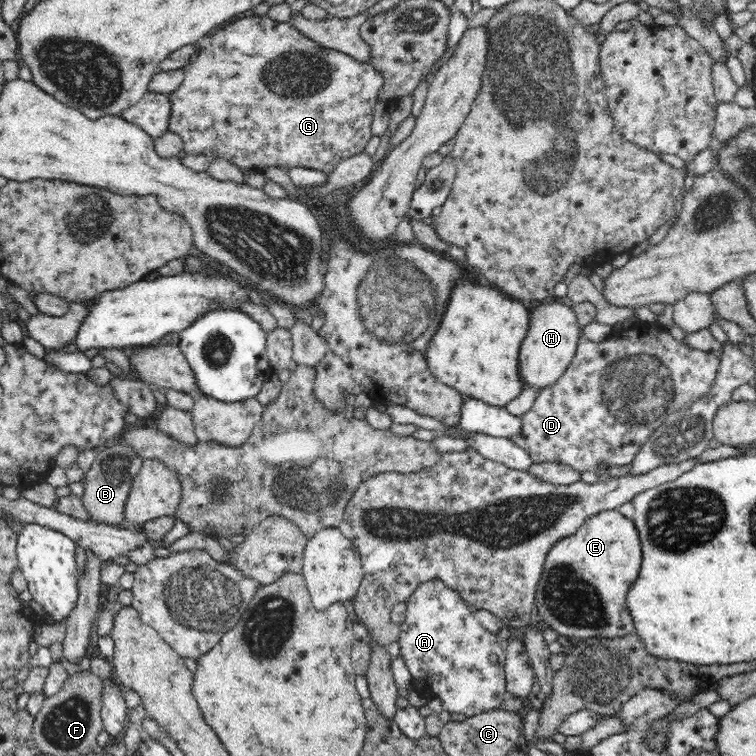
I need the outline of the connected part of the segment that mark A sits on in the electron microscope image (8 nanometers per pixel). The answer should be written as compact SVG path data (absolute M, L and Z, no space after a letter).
M431 580L419 584L411 594L407 601L406 618L399 625L399 656L410 671L411 688L426 703L438 698L443 710L450 715L463 714L472 717L496 710L501 706L507 693L505 649L502 640L497 634L482 626L474 617L474 612L475 609L450 586L440 580Z

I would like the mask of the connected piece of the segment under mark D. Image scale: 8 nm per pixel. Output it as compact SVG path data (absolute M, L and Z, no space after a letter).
M637 320L602 342L592 342L580 332L576 354L564 375L552 386L539 390L530 410L520 417L520 430L508 439L526 450L534 463L565 464L579 473L594 471L598 464L626 466L662 426L667 414L687 409L708 394L719 367L718 353L688 347L655 323Z

